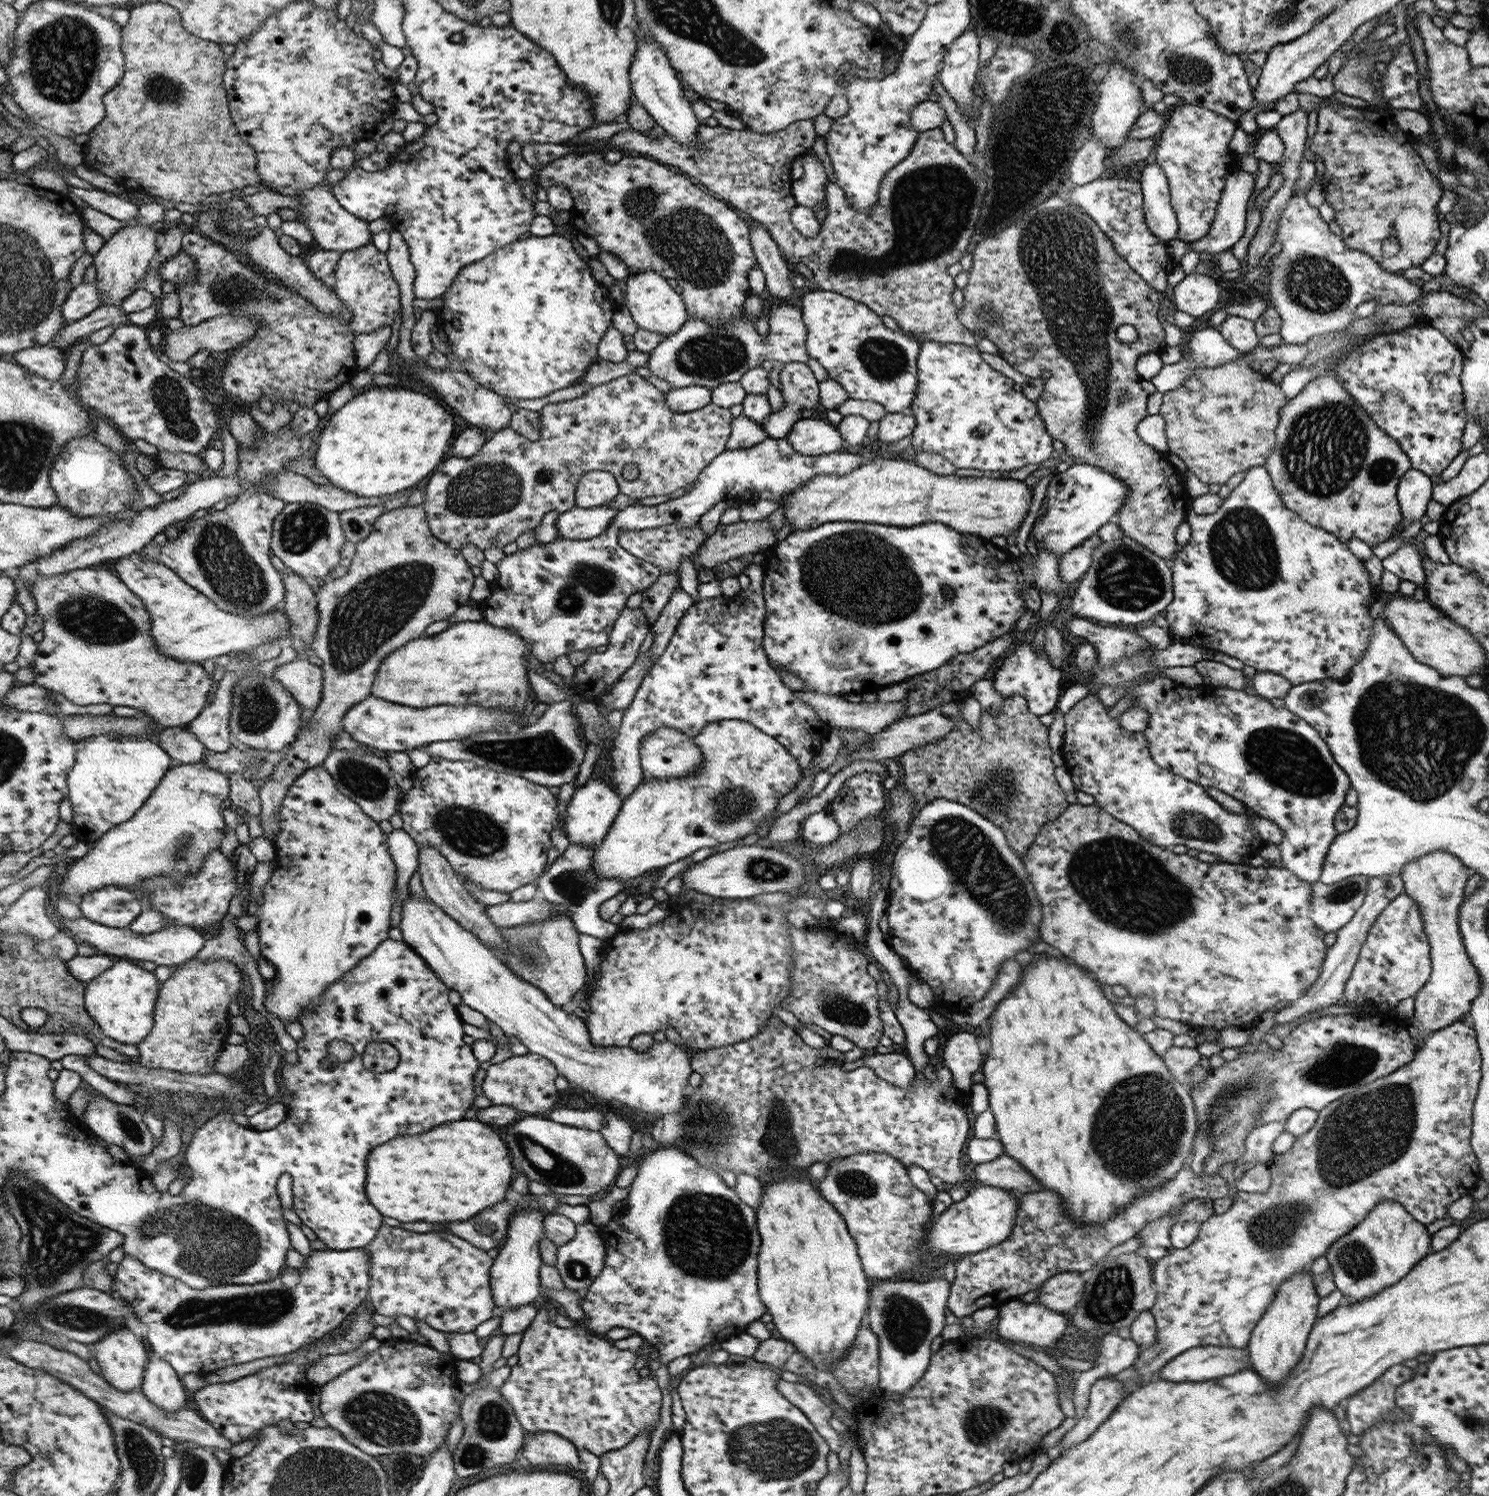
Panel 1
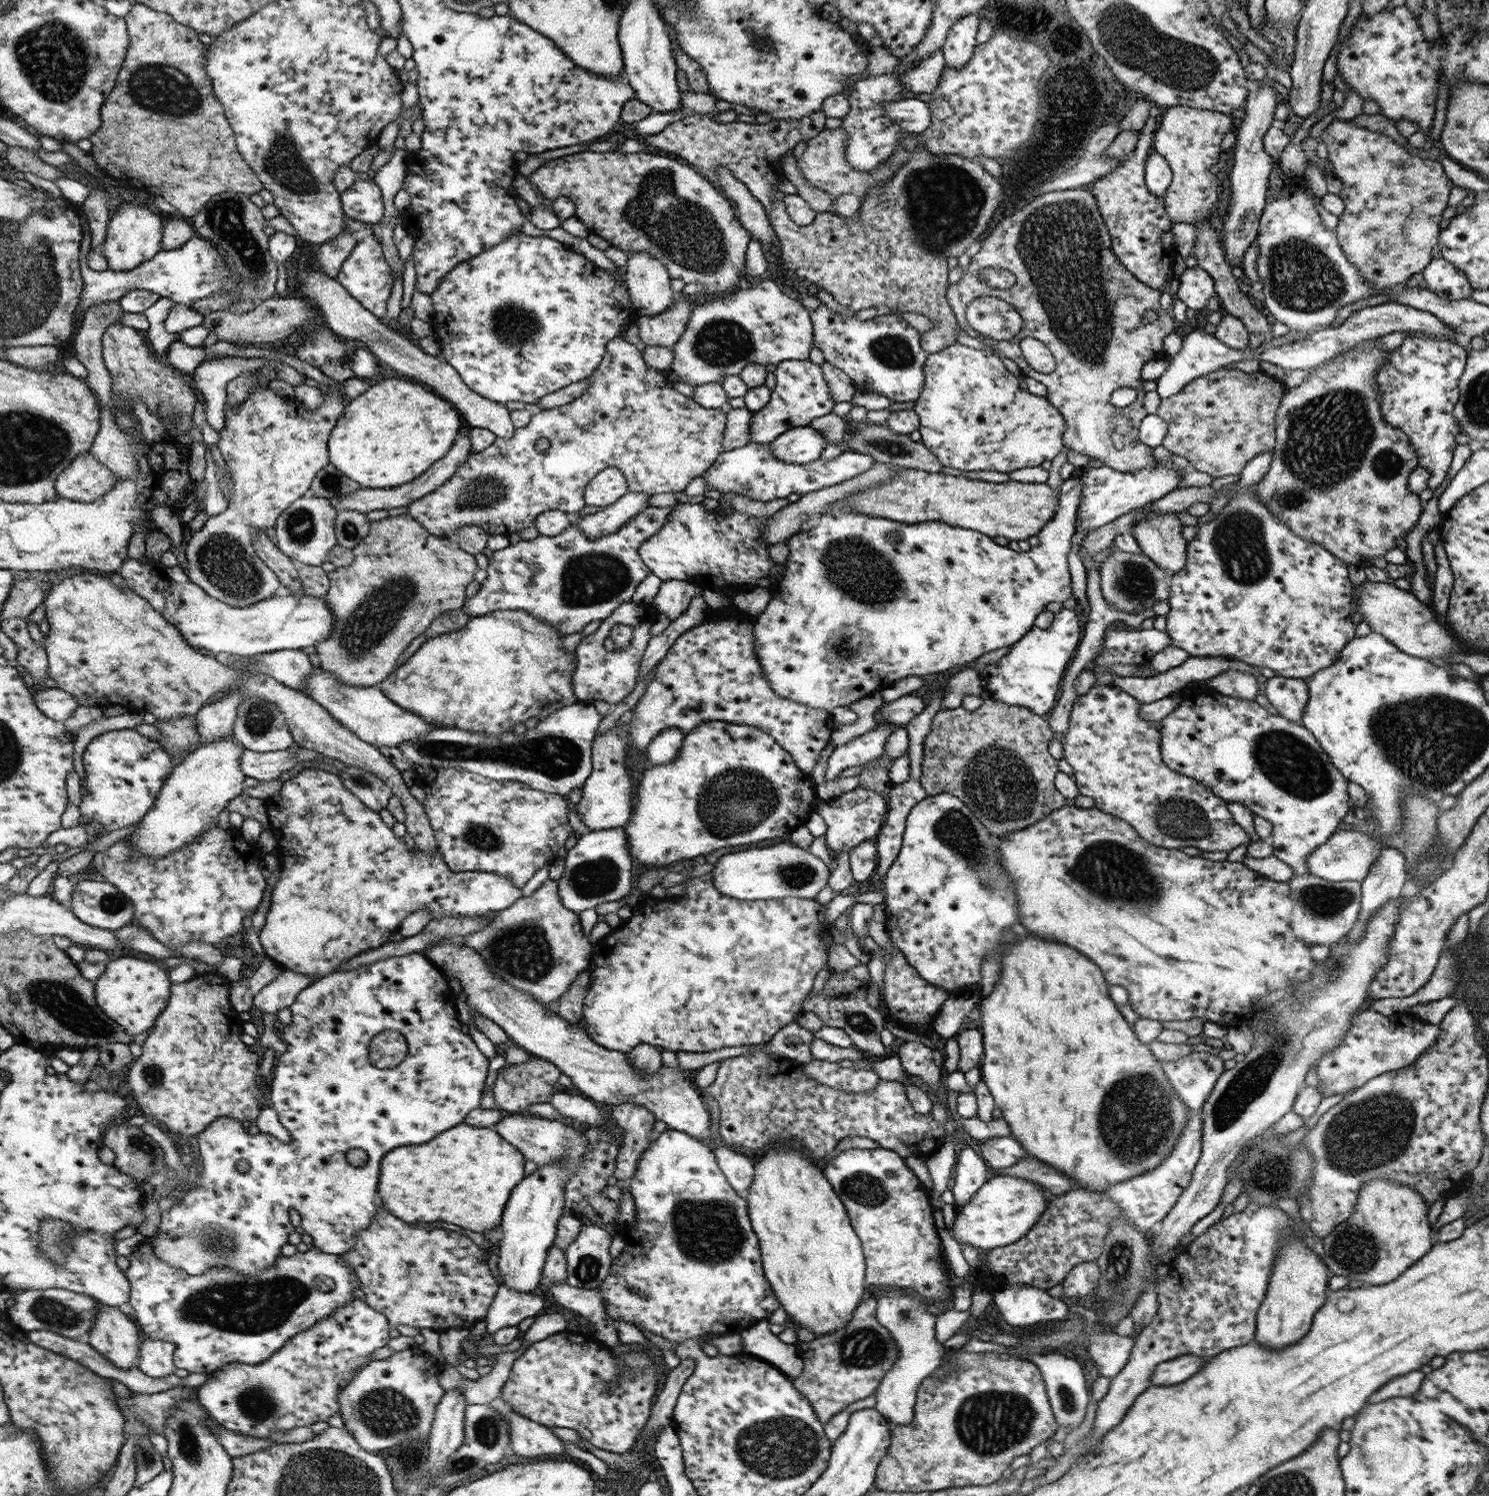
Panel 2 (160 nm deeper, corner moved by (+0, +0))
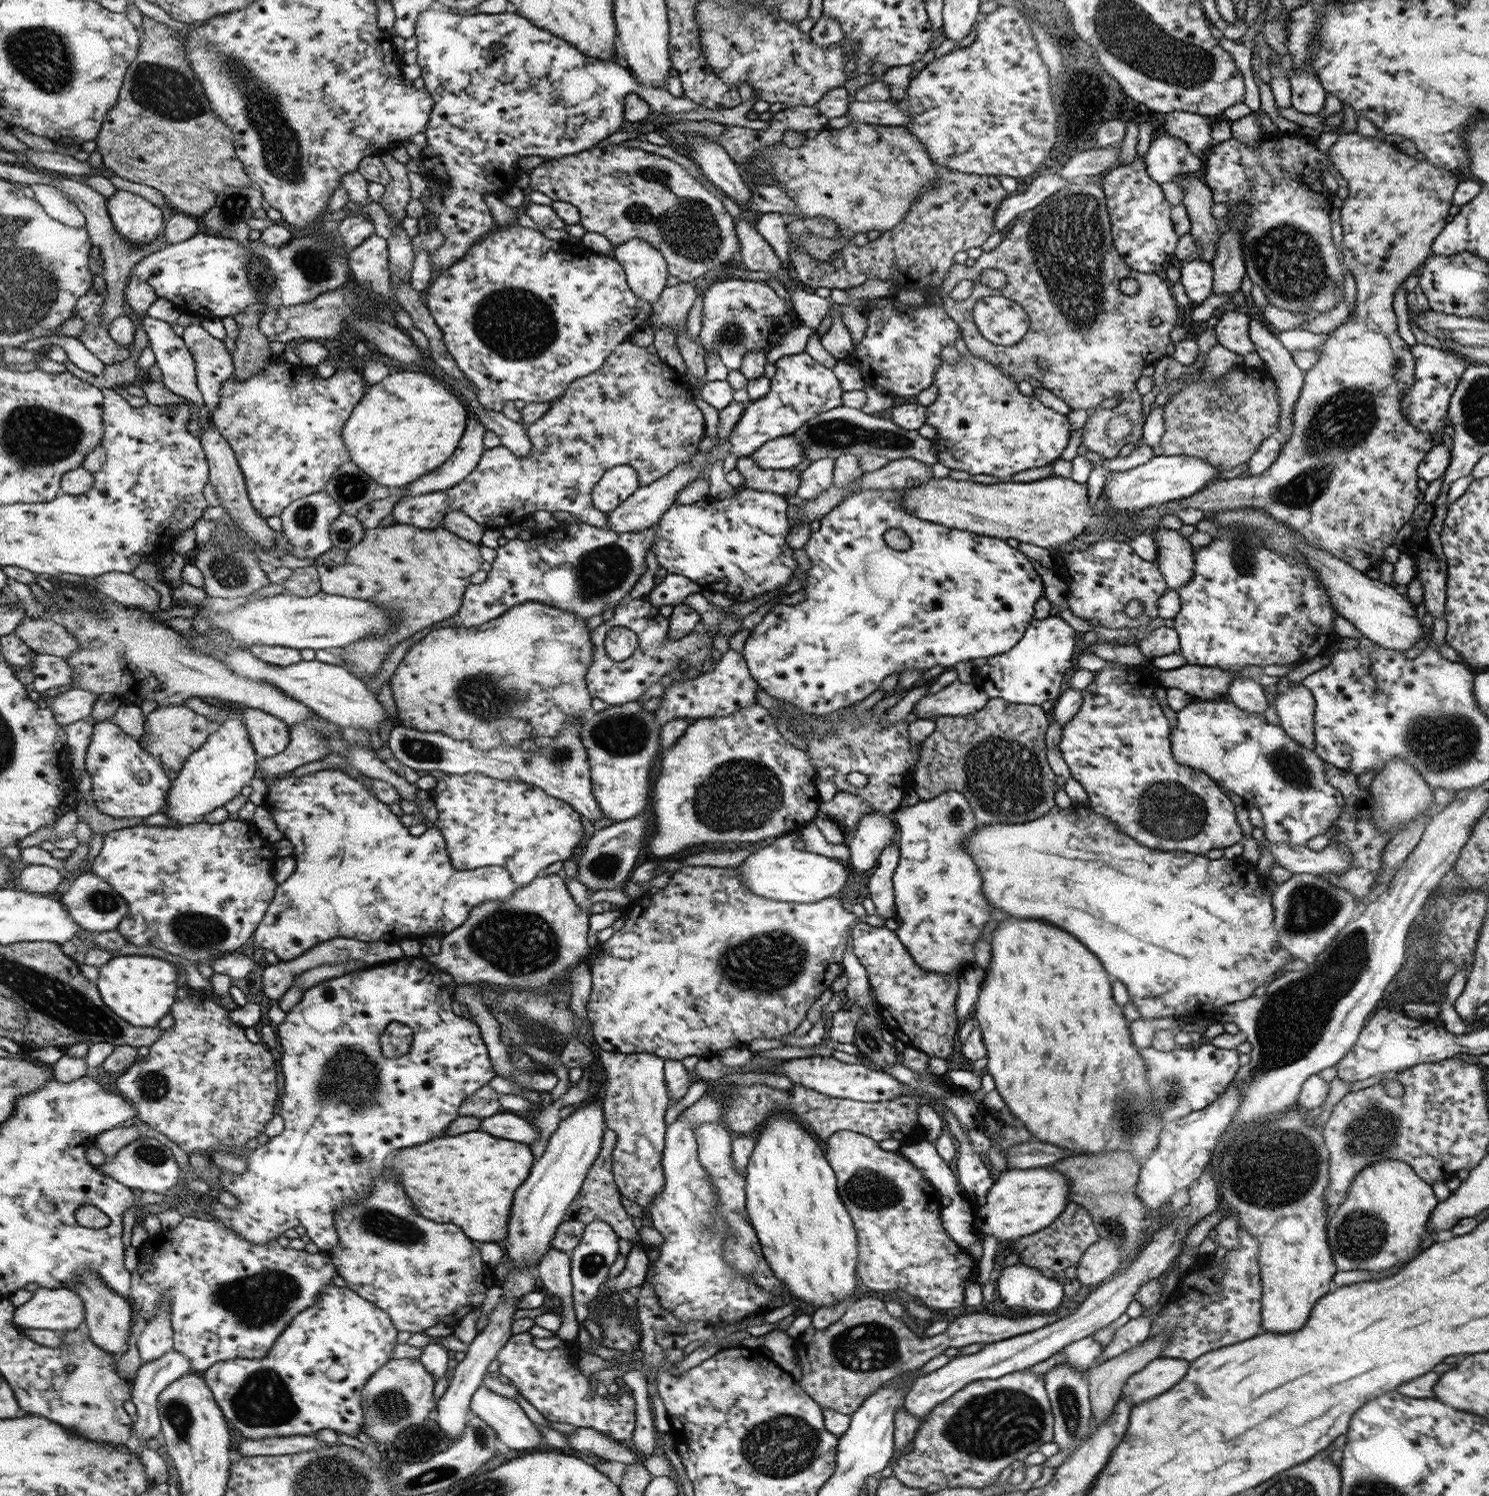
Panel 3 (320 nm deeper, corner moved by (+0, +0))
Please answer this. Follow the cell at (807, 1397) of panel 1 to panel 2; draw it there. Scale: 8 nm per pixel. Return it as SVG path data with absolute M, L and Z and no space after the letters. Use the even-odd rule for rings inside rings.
M874 1296L860 1302L848 1324L841 1330L816 1337L805 1343L793 1343L797 1355L803 1360L803 1373L794 1380L794 1386L813 1404L822 1424L857 1400L877 1390L884 1375L899 1357L899 1348L889 1330L875 1317L877 1299Z

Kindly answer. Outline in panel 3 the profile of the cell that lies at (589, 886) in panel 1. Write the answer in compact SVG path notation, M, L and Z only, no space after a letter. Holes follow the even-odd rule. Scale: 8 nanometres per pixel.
M638 815L636 818L616 821L596 829L582 852L584 855L580 856L580 861L576 861L578 865L576 879L596 891L621 889L630 880L632 871L635 869L636 855L642 850L648 838L649 826L650 820L646 816Z

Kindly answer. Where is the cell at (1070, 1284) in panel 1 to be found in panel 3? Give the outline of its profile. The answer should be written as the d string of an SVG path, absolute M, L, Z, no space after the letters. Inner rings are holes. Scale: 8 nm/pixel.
M1098 1239L1082 1254L1077 1264L1077 1279L1084 1286L1096 1286L1110 1280L1122 1265L1120 1257L1120 1250L1111 1240Z

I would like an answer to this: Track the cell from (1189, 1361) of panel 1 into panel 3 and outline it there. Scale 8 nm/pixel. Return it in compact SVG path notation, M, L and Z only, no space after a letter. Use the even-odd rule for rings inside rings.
M1167 1356L1152 1360L1142 1370L1127 1378L1121 1390L1123 1398L1129 1398L1133 1404L1154 1398L1182 1380L1190 1366L1190 1361Z

